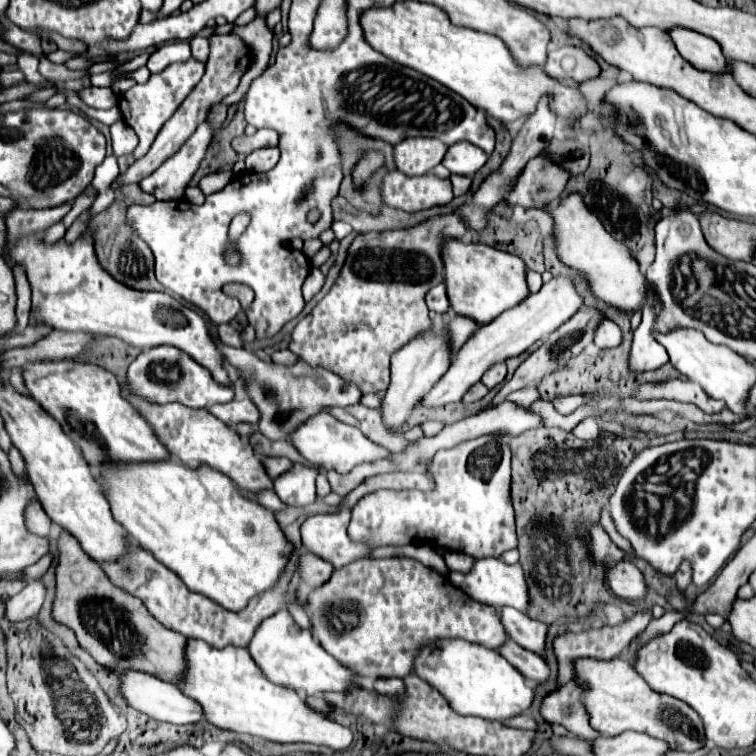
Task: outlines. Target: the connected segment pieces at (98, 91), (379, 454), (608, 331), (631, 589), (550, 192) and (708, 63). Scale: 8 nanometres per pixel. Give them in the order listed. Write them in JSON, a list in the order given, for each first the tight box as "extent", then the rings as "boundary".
[{"extent":[78,88,116,110],"boundary":[[[82,88],[78,90],[78,96],[84,104],[88,104],[90,108],[100,108],[100,110],[108,110],[116,104],[116,94],[110,88]]]},{"extent":[288,412,390,474],"boundary":[[[320,412],[320,416],[312,416],[312,420],[308,420],[308,424],[300,424],[300,428],[296,428],[296,432],[292,432],[292,440],[288,440],[288,442],[300,452],[300,456],[310,460],[312,464],[324,466],[326,470],[336,468],[342,474],[350,472],[354,466],[358,466],[362,462],[374,462],[374,460],[386,458],[390,454],[386,448],[364,438],[358,428],[342,424],[326,412]]]},{"extent":[594,318,622,348],"boundary":[[[608,318],[600,320],[598,328],[596,328],[596,338],[594,338],[594,344],[598,348],[614,348],[618,346],[622,340],[622,332],[620,328],[616,328],[616,324]]]},{"extent":[604,558,646,600],"boundary":[[[624,558],[616,564],[612,564],[604,576],[606,576],[608,586],[612,588],[612,592],[618,598],[624,598],[624,600],[642,598],[646,594],[644,576],[630,558]]]},{"extent":[508,152,568,210],"boundary":[[[540,152],[540,156],[524,166],[516,188],[508,196],[508,204],[544,210],[552,200],[562,196],[568,178],[564,168],[558,168],[558,164],[552,164],[552,160]]]},{"extent":[668,28,728,72],"boundary":[[[674,28],[668,32],[672,42],[676,44],[682,58],[686,58],[696,68],[704,68],[708,72],[726,72],[728,60],[724,58],[720,44],[700,32],[692,32],[688,28]]]}]

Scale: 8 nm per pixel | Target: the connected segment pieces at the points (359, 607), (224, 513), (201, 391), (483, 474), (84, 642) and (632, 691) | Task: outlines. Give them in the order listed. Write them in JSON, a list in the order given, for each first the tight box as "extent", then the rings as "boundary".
[{"extent":[308,556,506,678],"boundary":[[[408,556],[368,558],[332,572],[332,580],[308,594],[312,636],[322,648],[362,678],[404,678],[420,644],[438,638],[462,638],[490,650],[506,642],[496,608],[476,604],[446,576]]]},{"extent":[96,458,292,612],"boundary":[[[172,458],[172,460],[156,460],[156,462],[152,462],[152,464],[126,464],[124,468],[120,468],[120,464],[104,464],[104,472],[100,472],[96,478],[100,480],[102,492],[106,492],[106,500],[110,500],[108,504],[110,504],[110,508],[112,508],[112,516],[126,528],[126,532],[128,532],[144,550],[148,550],[156,560],[160,560],[162,564],[166,564],[166,568],[174,570],[174,572],[184,580],[184,584],[186,584],[190,590],[208,596],[210,600],[214,600],[216,604],[224,606],[224,608],[228,608],[228,610],[234,610],[234,612],[236,612],[236,610],[242,610],[242,608],[248,604],[250,598],[254,598],[254,596],[260,594],[260,592],[270,590],[270,588],[276,584],[276,580],[280,578],[280,572],[284,572],[284,568],[286,568],[288,554],[292,552],[292,544],[290,544],[290,542],[286,540],[286,536],[282,534],[282,530],[280,530],[280,526],[278,526],[278,522],[276,522],[276,518],[274,518],[274,512],[266,510],[266,508],[260,506],[258,502],[254,502],[254,500],[250,500],[248,496],[244,496],[228,476],[224,476],[224,474],[220,474],[220,472],[216,472],[216,470],[212,470],[212,468],[208,468],[208,466],[204,466],[204,464],[200,464],[200,468],[188,468],[186,464],[182,464],[180,460],[174,460],[174,458]]]},{"extent":[126,346,234,408],"boundary":[[[156,346],[140,352],[138,358],[130,364],[126,378],[130,392],[158,404],[180,402],[188,408],[210,408],[212,404],[230,402],[234,398],[232,388],[224,388],[224,384],[216,384],[216,380],[204,366],[200,366],[188,354],[184,354],[174,346]]]},{"extent":[348,434,516,556],"boundary":[[[492,434],[480,436],[476,440],[462,442],[450,450],[440,450],[430,460],[428,476],[434,480],[432,490],[376,490],[358,500],[352,508],[352,520],[348,526],[350,540],[368,544],[368,548],[380,546],[404,546],[420,544],[434,550],[466,552],[468,556],[494,556],[516,548],[516,528],[514,528],[514,508],[510,498],[510,448],[508,436]]]},{"extent":[52,534,186,682],"boundary":[[[72,534],[58,536],[58,566],[56,566],[56,598],[52,618],[76,632],[76,638],[90,656],[112,670],[140,670],[168,682],[180,682],[186,668],[184,644],[186,636],[156,622],[154,616],[140,604],[136,596],[116,588],[74,540]]]},{"extent":[574,658,706,750],"boundary":[[[580,658],[574,660],[574,682],[582,688],[580,702],[584,704],[590,726],[598,730],[602,736],[616,736],[624,730],[644,732],[648,736],[666,740],[676,750],[698,750],[706,744],[704,726],[700,716],[684,702],[674,696],[654,692],[632,668],[630,662],[612,658],[612,660],[596,660],[596,658]]]}]

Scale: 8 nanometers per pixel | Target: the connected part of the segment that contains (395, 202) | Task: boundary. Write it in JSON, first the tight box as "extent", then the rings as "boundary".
{"extent":[384,172,452,212],"boundary":[[[392,172],[384,178],[384,202],[392,208],[418,212],[432,206],[452,202],[452,184],[448,178],[438,178],[428,172],[424,176],[408,178],[402,172]]]}

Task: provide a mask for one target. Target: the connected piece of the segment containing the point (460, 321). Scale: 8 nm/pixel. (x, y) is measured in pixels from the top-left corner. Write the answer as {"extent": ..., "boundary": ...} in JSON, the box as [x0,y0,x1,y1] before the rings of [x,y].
{"extent":[442,312,480,352],"boundary":[[[448,312],[442,314],[444,320],[444,328],[448,328],[448,336],[452,336],[452,346],[456,348],[456,352],[462,348],[464,340],[468,340],[468,336],[472,336],[472,330],[476,330],[480,324],[476,324],[474,320],[468,320],[466,316],[450,316]]]}

